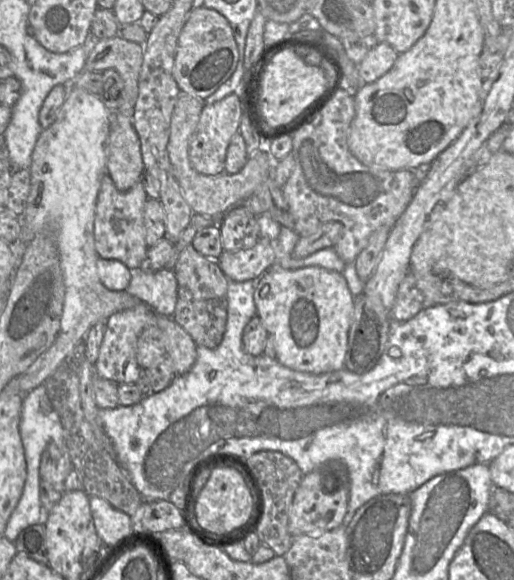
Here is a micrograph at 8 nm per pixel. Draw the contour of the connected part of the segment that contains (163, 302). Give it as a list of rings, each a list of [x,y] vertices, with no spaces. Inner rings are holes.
[[[165,267],[155,272],[141,269],[132,271],[127,291],[160,317],[173,317],[177,305],[177,278],[174,270]]]

